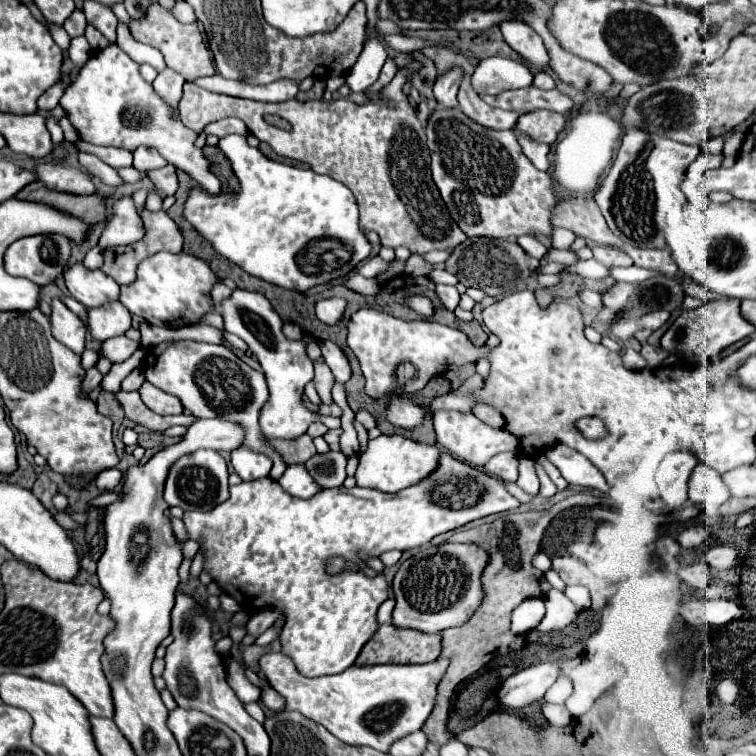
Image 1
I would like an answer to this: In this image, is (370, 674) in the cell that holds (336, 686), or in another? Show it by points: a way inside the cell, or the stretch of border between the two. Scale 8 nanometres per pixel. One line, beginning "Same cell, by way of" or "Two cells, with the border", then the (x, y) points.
Same cell, by way of (353, 675)

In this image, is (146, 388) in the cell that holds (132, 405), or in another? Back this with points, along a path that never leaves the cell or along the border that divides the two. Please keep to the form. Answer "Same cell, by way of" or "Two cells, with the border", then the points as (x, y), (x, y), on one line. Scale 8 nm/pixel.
Two cells, with the border (138, 391), (143, 403), (151, 411), (162, 416), (182, 414)

